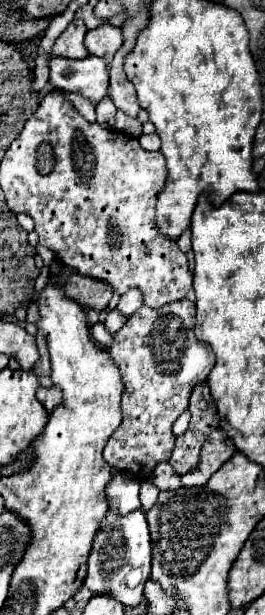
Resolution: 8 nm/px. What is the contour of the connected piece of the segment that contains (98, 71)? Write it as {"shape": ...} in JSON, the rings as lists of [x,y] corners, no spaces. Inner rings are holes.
{"shape":[[[94,55],[80,61],[50,57],[50,83],[56,89],[80,93],[92,101],[92,105],[98,105],[104,97],[108,97],[108,65]]]}

